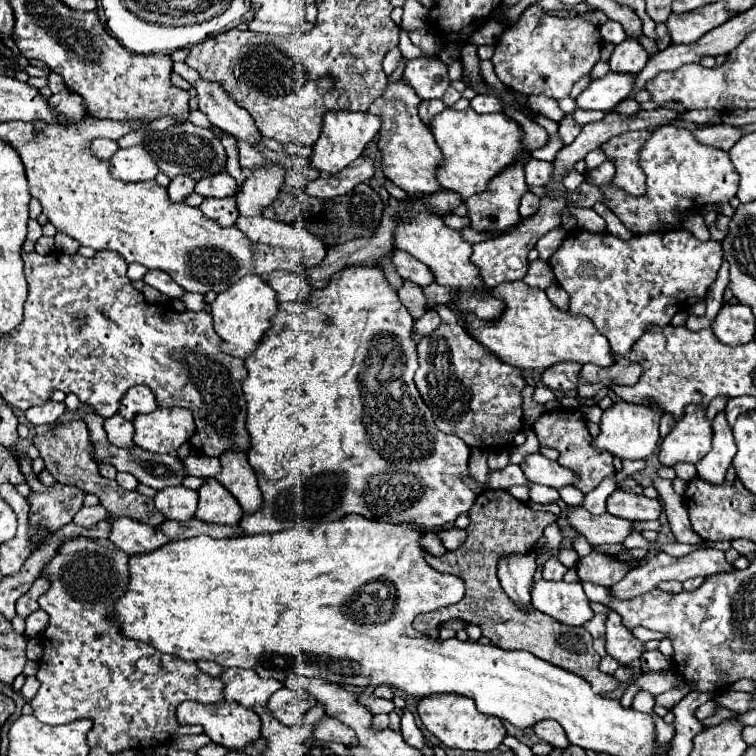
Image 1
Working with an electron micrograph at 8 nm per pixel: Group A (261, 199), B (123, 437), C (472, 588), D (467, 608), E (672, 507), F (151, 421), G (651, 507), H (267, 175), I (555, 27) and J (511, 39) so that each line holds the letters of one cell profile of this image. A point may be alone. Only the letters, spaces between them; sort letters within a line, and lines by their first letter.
A H
B
C D
E
F
G
I J

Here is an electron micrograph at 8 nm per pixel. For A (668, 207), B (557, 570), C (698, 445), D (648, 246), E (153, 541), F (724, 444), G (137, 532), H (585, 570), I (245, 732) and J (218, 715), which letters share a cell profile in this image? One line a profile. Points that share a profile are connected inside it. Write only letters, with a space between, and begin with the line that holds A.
A
B
C
D
E G
F
H
I J

